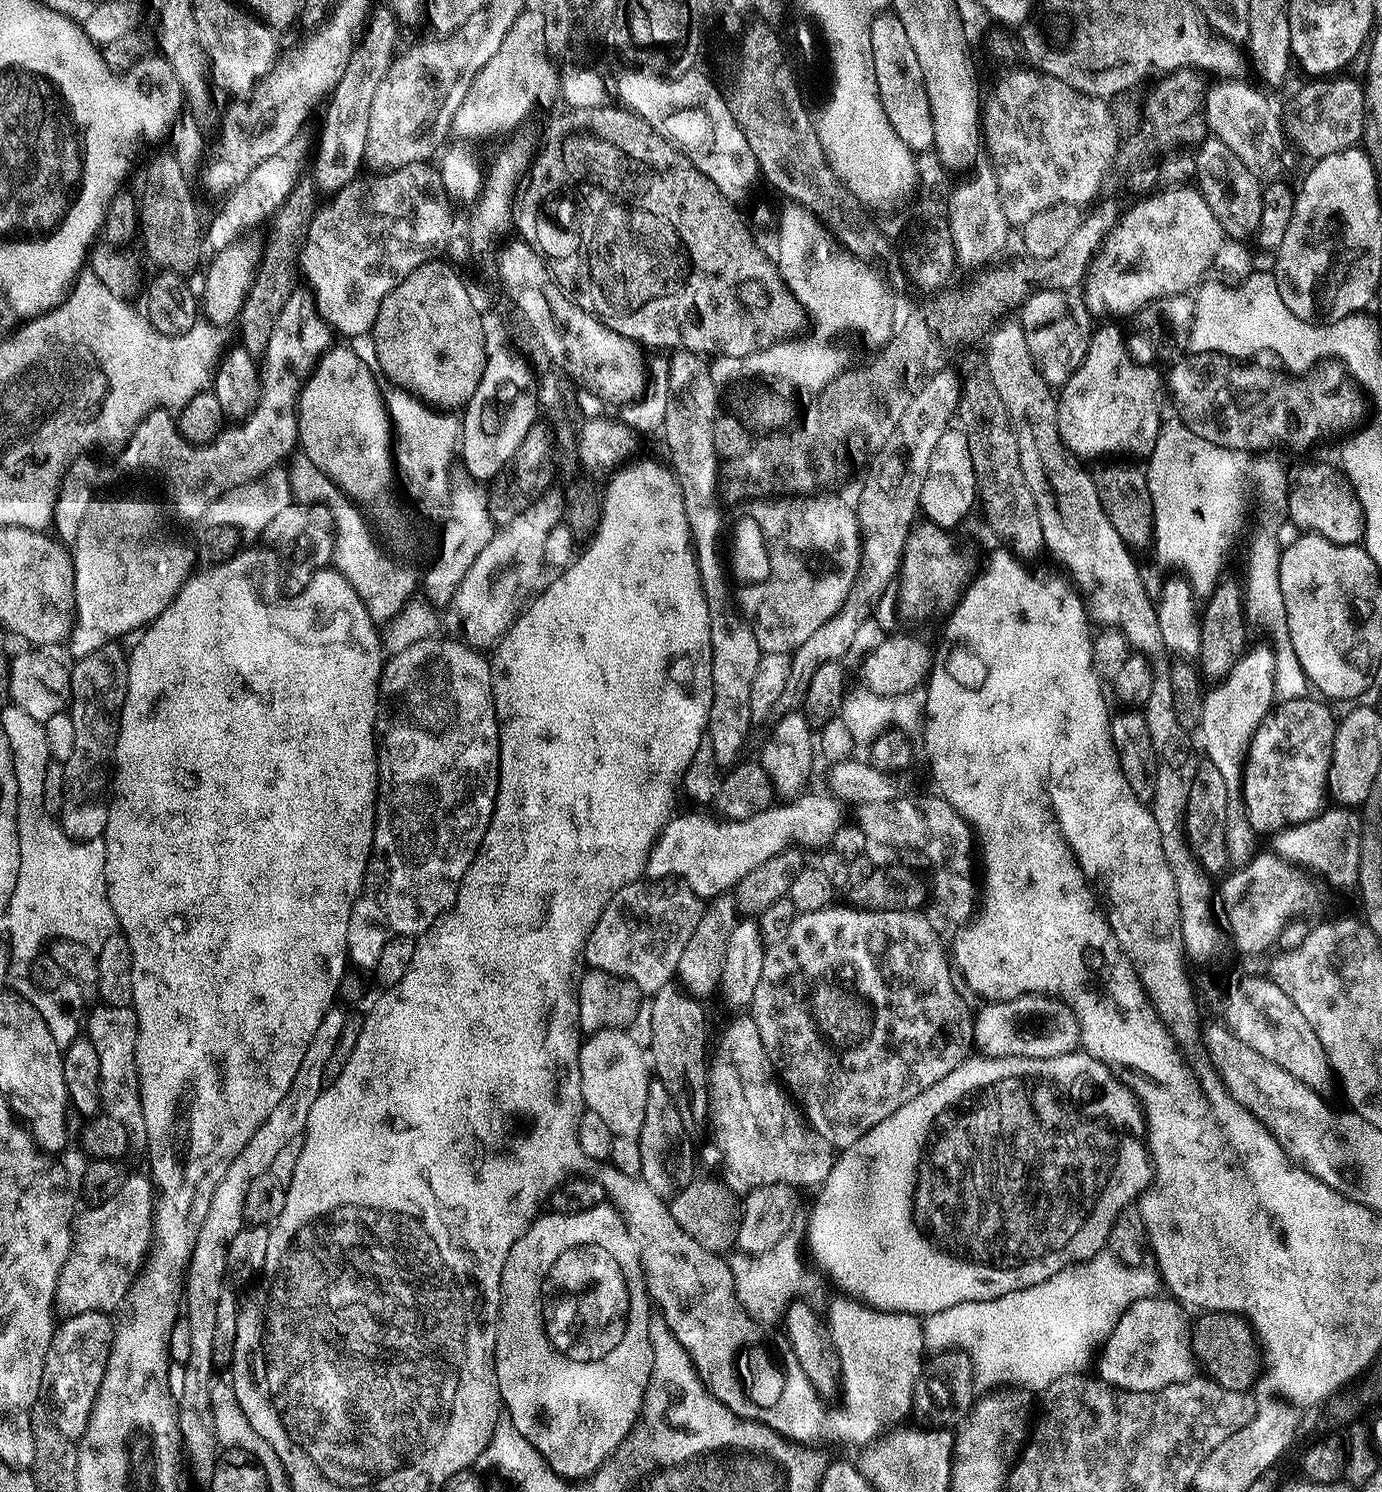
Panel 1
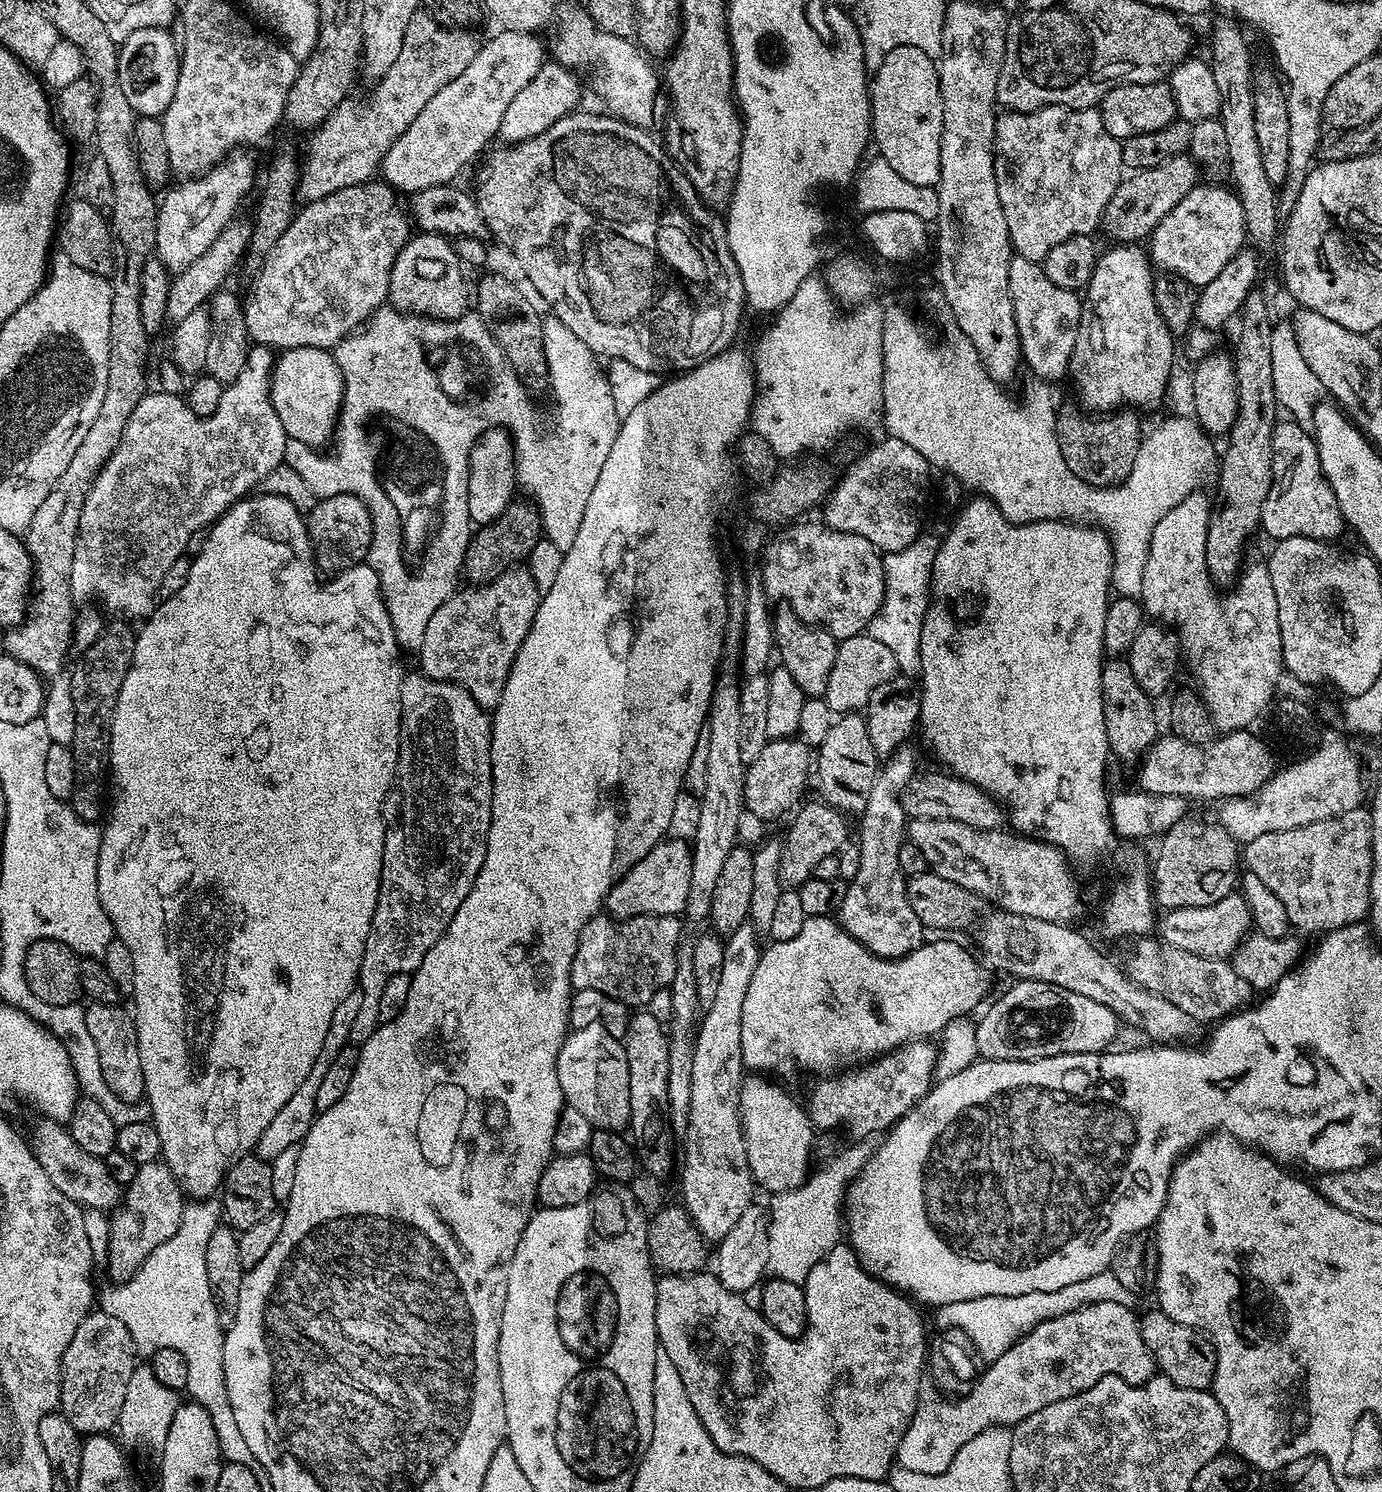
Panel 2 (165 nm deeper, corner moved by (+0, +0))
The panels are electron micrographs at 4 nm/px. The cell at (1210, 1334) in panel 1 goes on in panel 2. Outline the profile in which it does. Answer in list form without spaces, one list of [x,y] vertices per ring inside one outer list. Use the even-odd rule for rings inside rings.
[[[1159,1310],[1143,1313],[1140,1316],[1140,1329],[1142,1342],[1146,1342],[1146,1348],[1154,1358],[1159,1375],[1190,1390],[1211,1389],[1216,1373],[1216,1351],[1204,1333],[1197,1328],[1182,1326],[1182,1322],[1174,1322],[1174,1318]]]

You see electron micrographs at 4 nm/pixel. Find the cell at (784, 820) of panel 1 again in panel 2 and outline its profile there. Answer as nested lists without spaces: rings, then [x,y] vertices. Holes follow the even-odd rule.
[[[665,838],[610,890],[607,915],[618,919],[635,916],[680,916],[690,893],[692,849],[683,839]]]

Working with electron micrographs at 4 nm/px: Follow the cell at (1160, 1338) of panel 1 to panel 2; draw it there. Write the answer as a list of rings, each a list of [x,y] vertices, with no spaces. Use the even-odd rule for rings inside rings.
[[[1102,1301],[1085,1304],[1073,1312],[1044,1320],[1012,1344],[1000,1358],[989,1363],[969,1391],[959,1398],[949,1398],[932,1382],[921,1383],[912,1421],[902,1442],[896,1447],[896,1464],[918,1474],[942,1474],[954,1462],[954,1454],[958,1454],[970,1438],[982,1434],[982,1430],[1021,1424],[1030,1418],[1030,1414],[1038,1414],[1042,1406],[1050,1406],[1050,1402],[1090,1390],[1090,1386],[1107,1376],[1117,1376],[1131,1384],[1146,1383],[1150,1377],[1157,1375],[1158,1369],[1146,1342],[1142,1342],[1140,1316],[1134,1312],[1131,1307],[1119,1305],[1118,1302]]]

